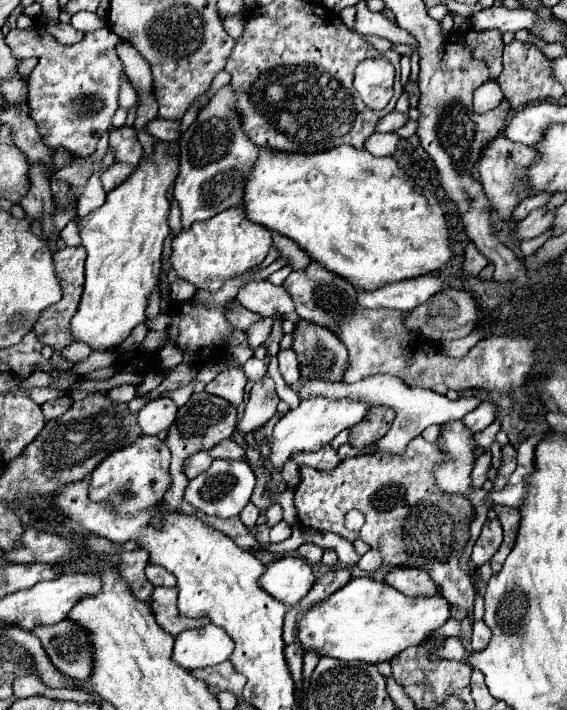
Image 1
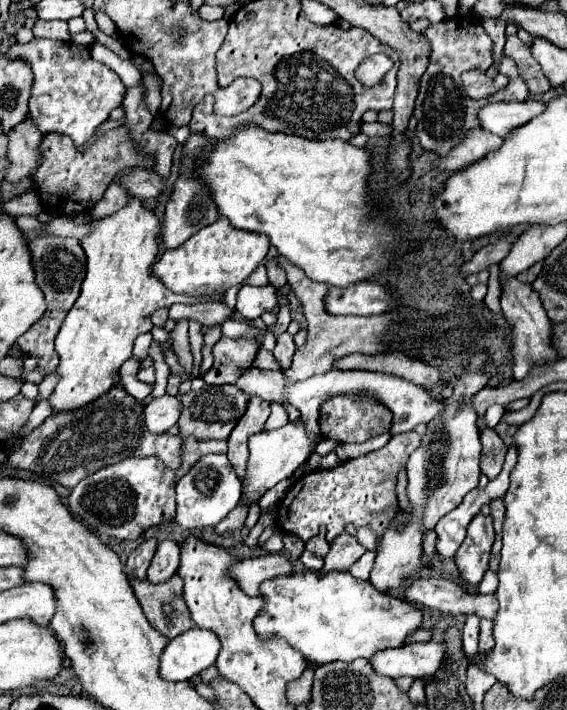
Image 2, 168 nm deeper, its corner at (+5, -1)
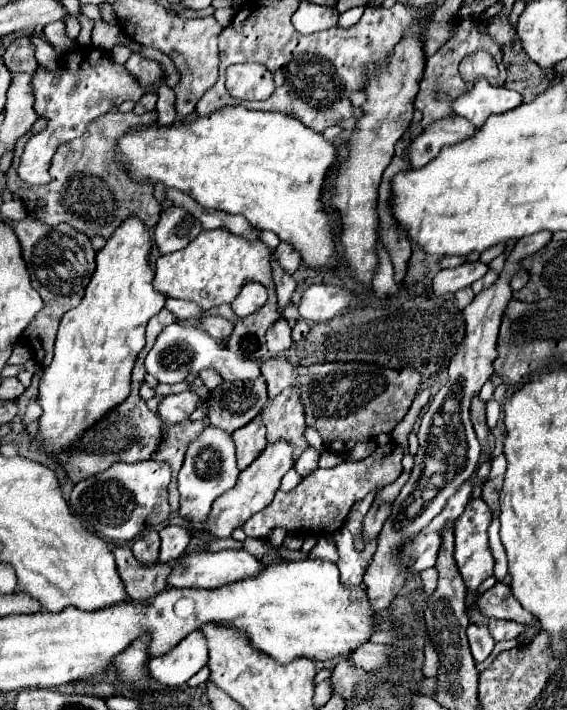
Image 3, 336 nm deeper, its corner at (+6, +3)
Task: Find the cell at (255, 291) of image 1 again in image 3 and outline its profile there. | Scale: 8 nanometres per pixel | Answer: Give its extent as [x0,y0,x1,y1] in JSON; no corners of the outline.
[232,281,266,319]

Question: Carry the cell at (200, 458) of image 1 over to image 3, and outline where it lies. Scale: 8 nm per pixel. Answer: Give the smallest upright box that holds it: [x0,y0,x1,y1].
[58,308,176,483]

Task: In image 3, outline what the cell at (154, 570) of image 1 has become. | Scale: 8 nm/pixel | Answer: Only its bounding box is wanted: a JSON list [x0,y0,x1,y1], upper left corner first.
[160,525,190,563]

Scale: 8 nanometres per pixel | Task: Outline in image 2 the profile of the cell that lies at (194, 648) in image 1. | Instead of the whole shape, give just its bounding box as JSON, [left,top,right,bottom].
[161,627,221,681]

